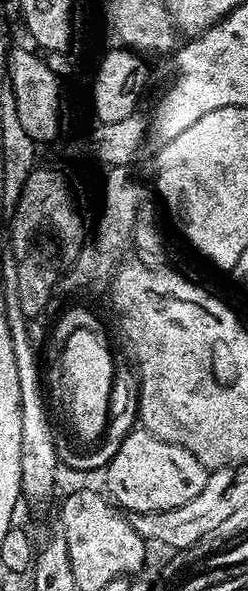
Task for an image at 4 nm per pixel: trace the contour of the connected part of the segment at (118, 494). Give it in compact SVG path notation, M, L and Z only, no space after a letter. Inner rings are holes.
M137 427L123 439L118 453L103 469L103 475L108 496L122 510L129 513L162 513L183 507L183 503L195 499L195 495L203 491L210 470L205 469L203 463L191 455L191 451L159 439L144 427Z

